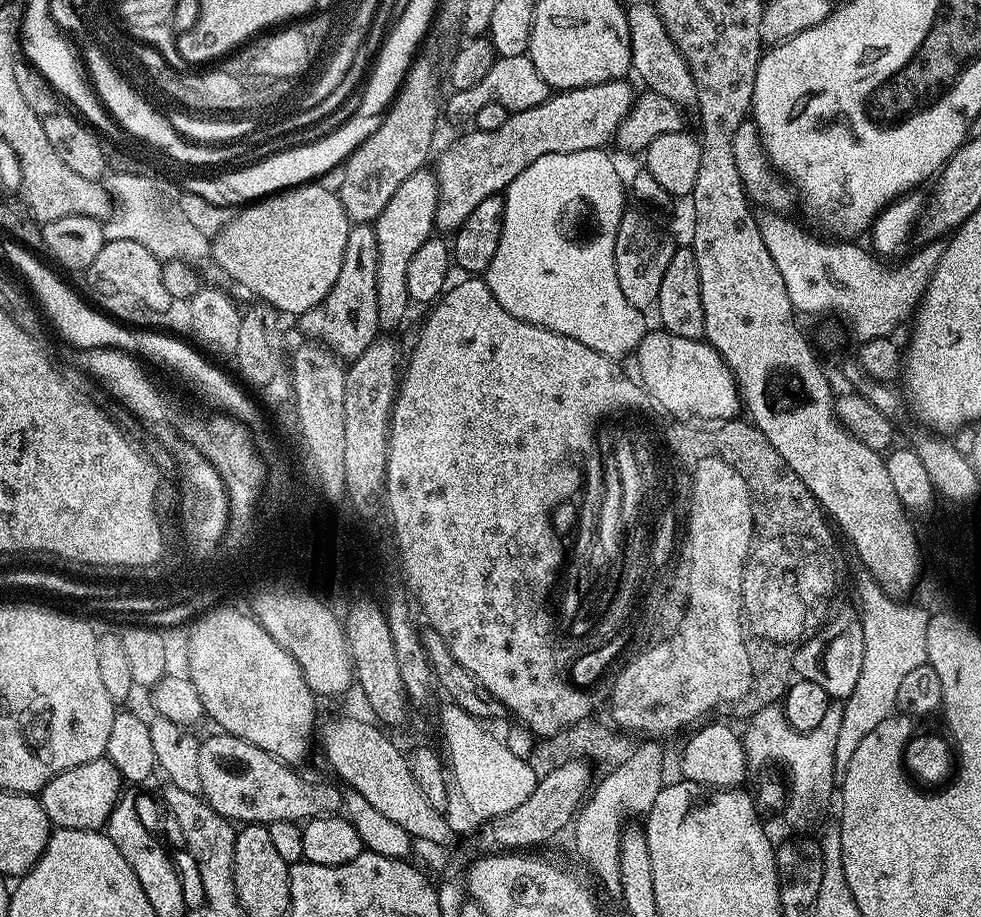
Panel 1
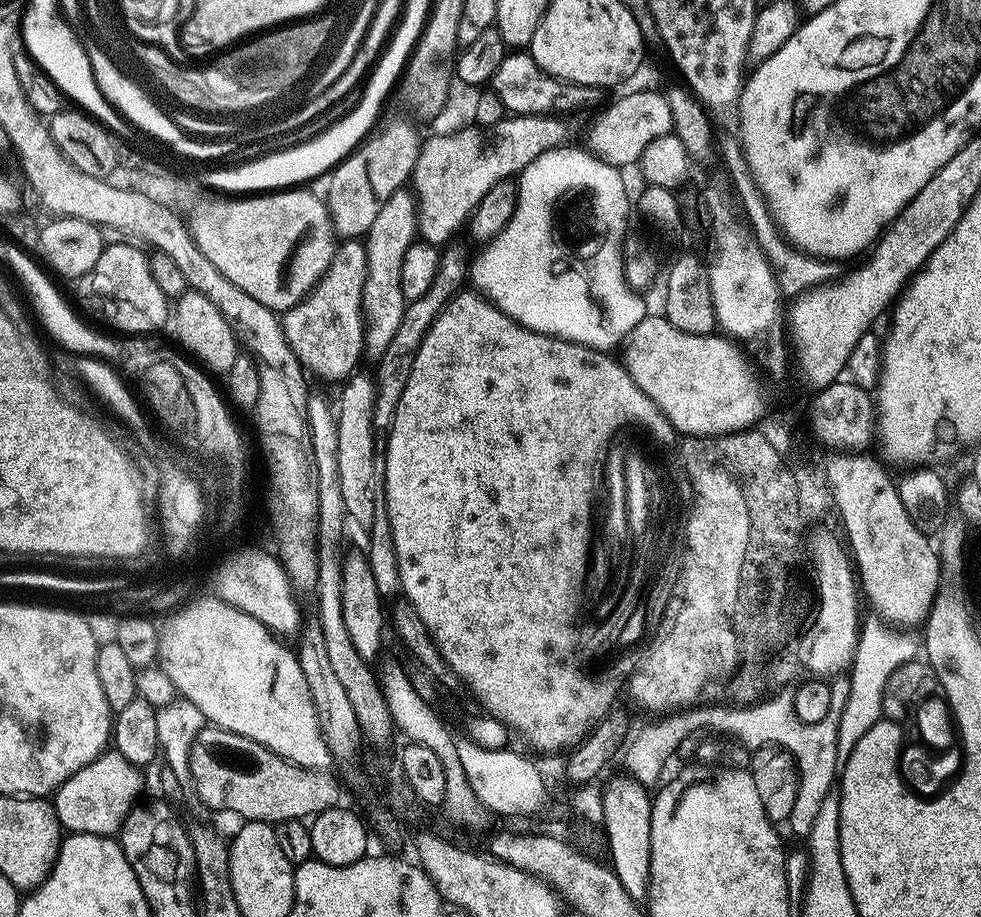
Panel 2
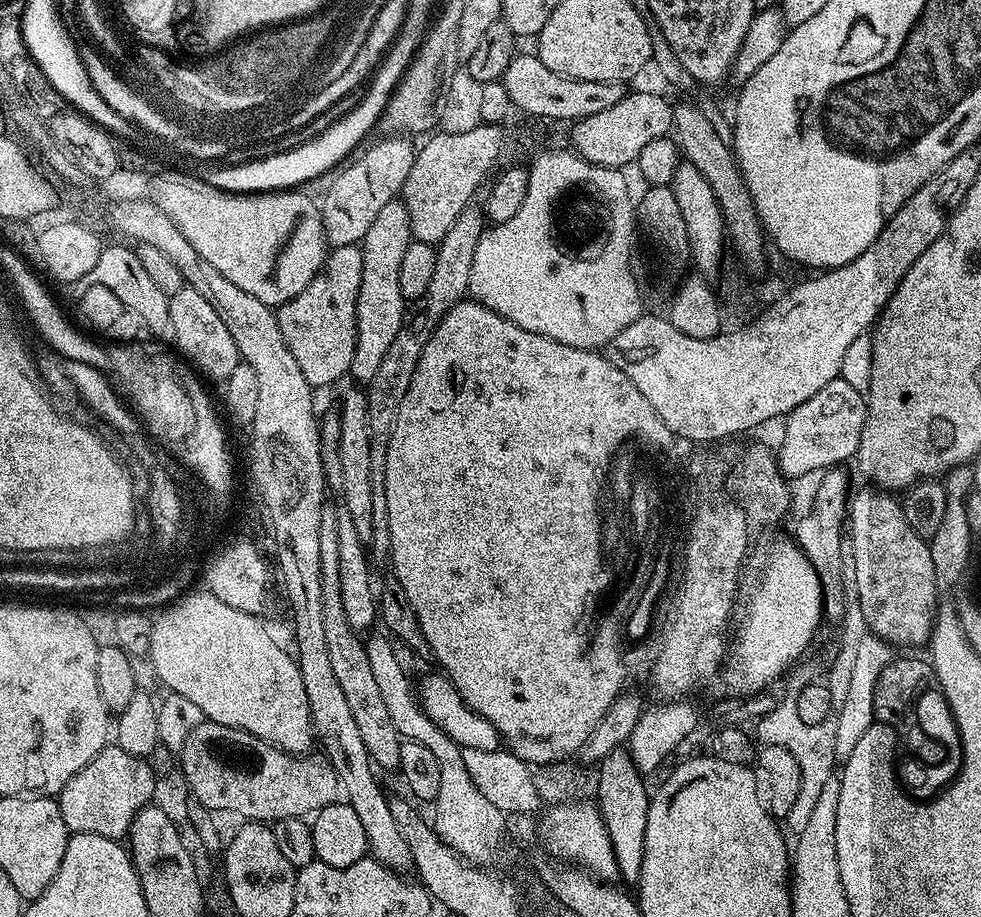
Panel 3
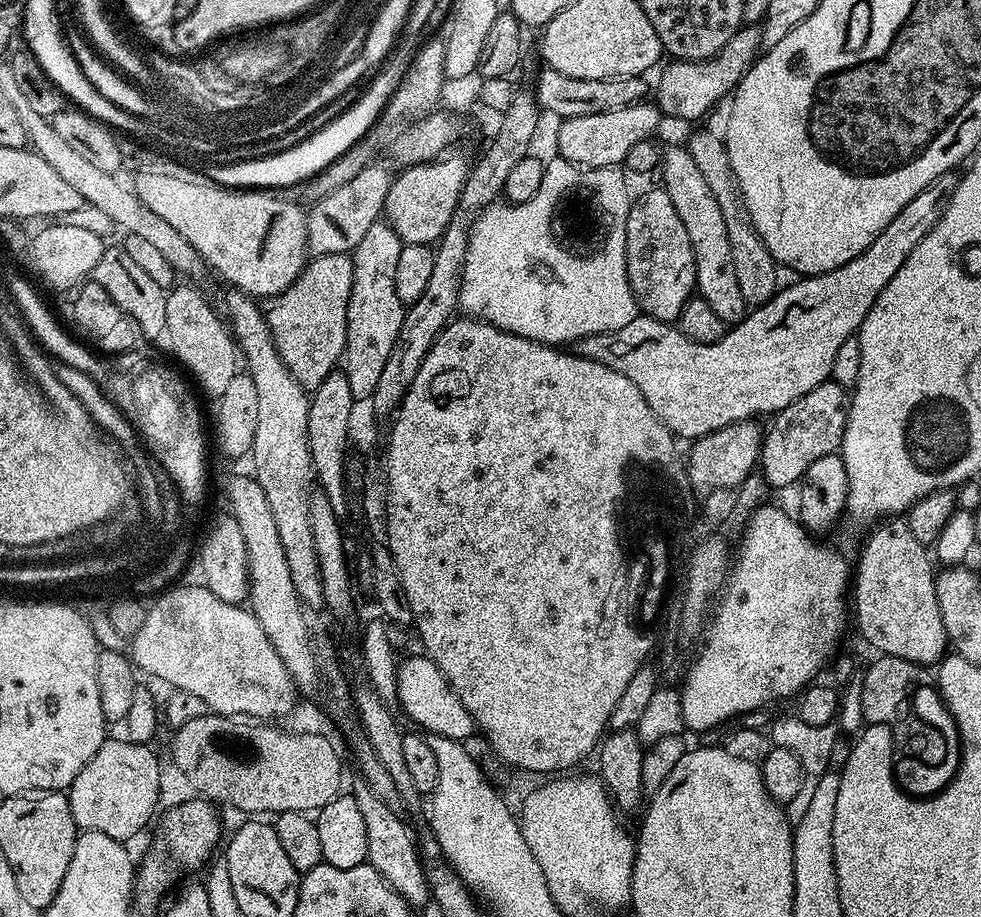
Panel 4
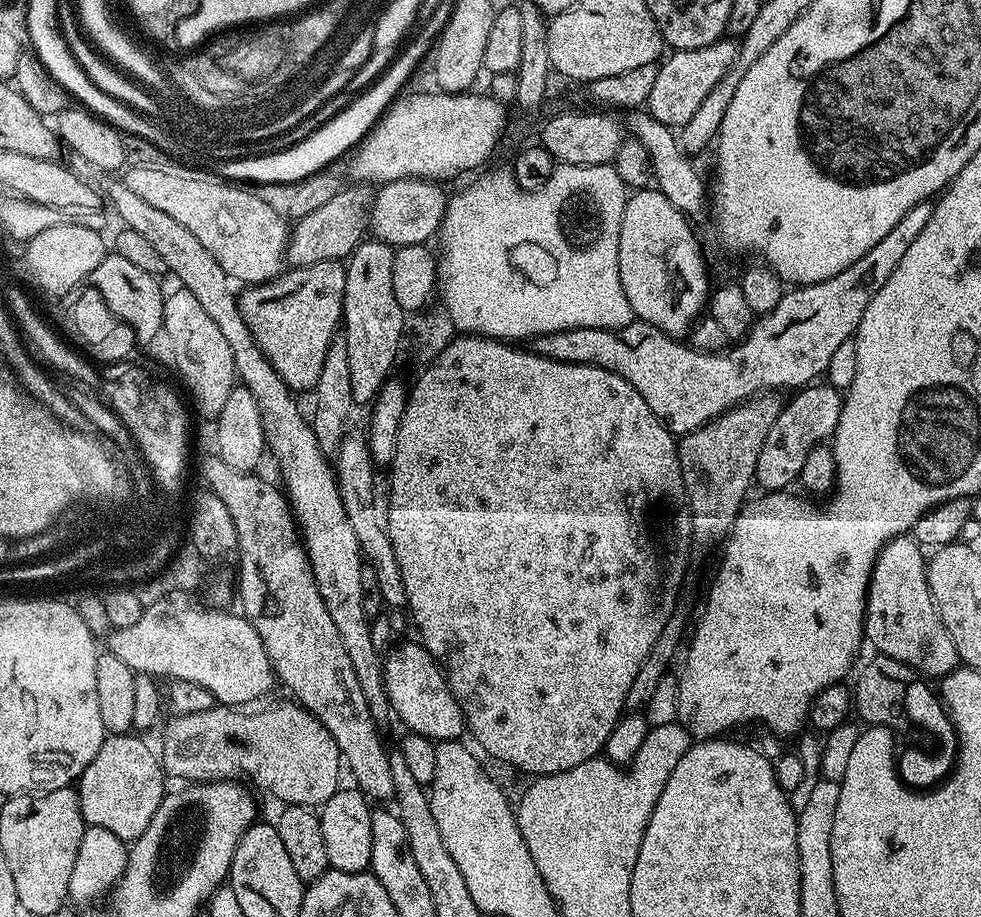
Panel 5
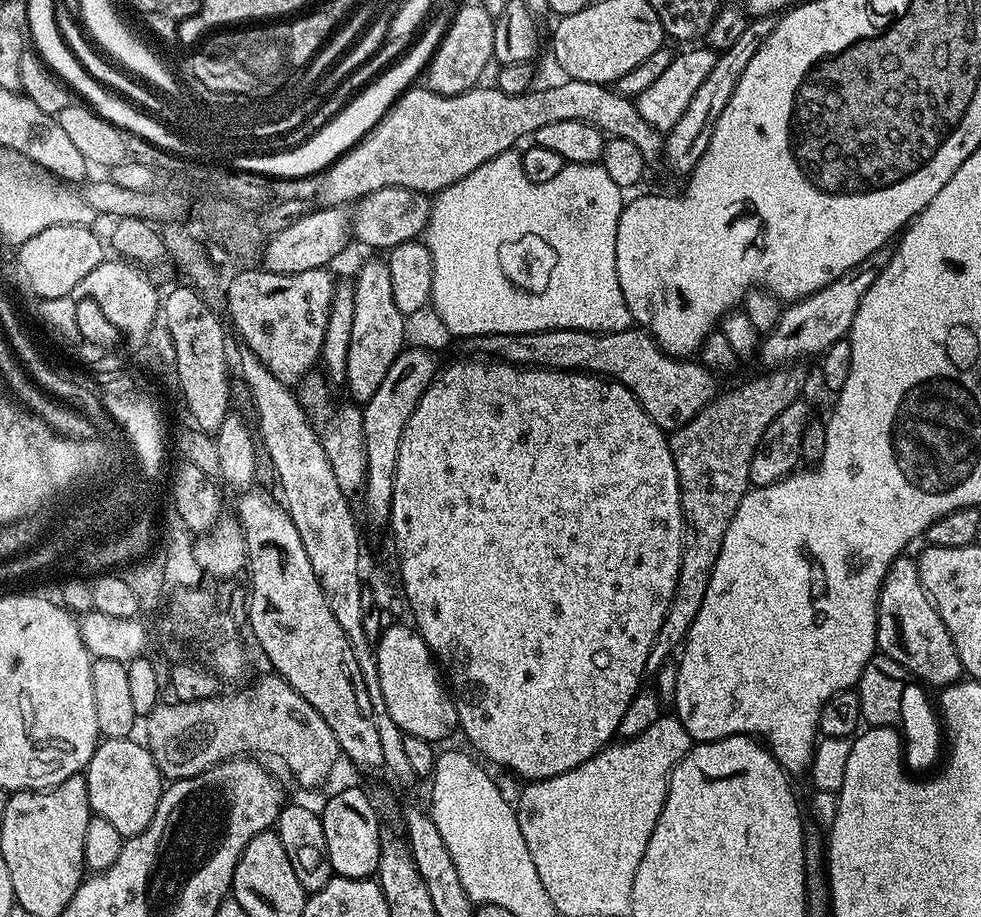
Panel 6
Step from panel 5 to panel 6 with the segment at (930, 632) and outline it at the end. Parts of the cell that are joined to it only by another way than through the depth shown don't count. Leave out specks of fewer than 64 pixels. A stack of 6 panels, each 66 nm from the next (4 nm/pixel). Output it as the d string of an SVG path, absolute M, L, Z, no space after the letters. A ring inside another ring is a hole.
M908 554L900 555L888 565L888 573L882 582L876 615L876 647L883 655L902 665L909 677L928 686L933 684L936 690L957 683L965 675L950 630L946 630L938 610L922 586L919 563L913 557L911 560Z

